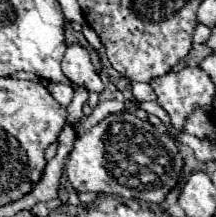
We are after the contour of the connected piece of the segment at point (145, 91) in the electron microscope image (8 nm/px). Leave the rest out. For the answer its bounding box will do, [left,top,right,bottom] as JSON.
[132,83,156,101]

